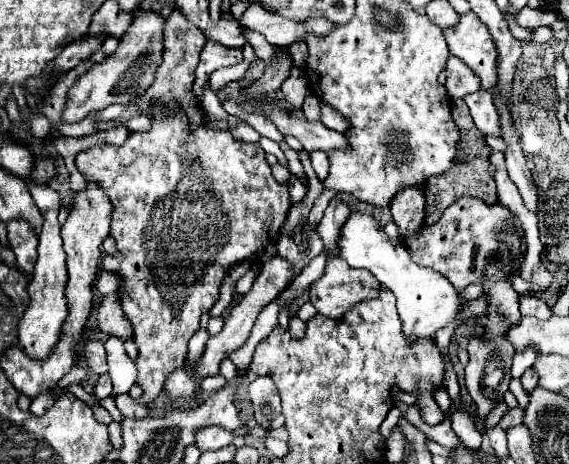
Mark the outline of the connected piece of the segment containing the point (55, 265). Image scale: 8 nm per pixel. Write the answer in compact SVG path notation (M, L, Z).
M30 183L28 191L44 217L44 225L40 231L40 245L38 245L40 255L36 261L34 277L28 287L30 305L24 311L24 315L20 319L20 327L18 327L18 347L24 349L24 353L30 359L44 361L44 359L48 359L48 355L52 355L56 343L60 341L62 325L68 317L68 303L66 303L66 295L64 295L64 289L68 283L68 273L66 273L68 269L66 269L66 255L64 255L64 249L60 243L60 223L58 223L60 197L58 197L58 193L52 187L40 185L40 183Z

